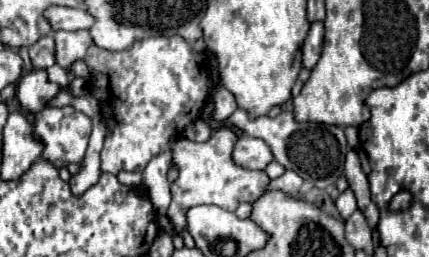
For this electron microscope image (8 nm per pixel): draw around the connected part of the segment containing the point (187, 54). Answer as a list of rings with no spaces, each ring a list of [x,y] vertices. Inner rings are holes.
[[[155,35],[148,39],[138,39],[130,49],[118,52],[92,45],[88,48],[84,61],[90,67],[92,89],[96,99],[100,101],[102,115],[108,121],[110,129],[100,153],[100,167],[104,173],[112,175],[118,175],[120,171],[144,171],[144,167],[152,157],[170,149],[170,141],[178,133],[182,133],[186,125],[190,125],[200,117],[206,95],[210,93],[212,87],[212,81],[202,75],[202,69],[206,69],[204,55],[196,53],[192,49],[192,43],[184,41],[180,35],[174,37]]]

